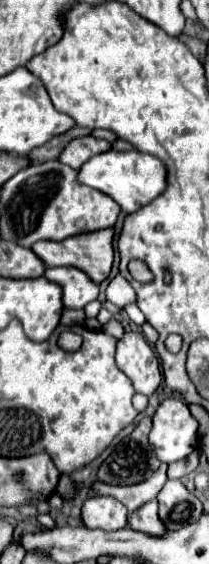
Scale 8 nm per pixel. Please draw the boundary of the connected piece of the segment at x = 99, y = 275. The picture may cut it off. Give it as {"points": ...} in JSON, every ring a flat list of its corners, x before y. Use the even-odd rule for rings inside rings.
{"points":[[99,229,93,233,79,233,77,237,67,237,65,241,37,241,31,249,47,263,47,267,71,265,85,271,95,283,103,283,113,267,113,235,115,229]]}

